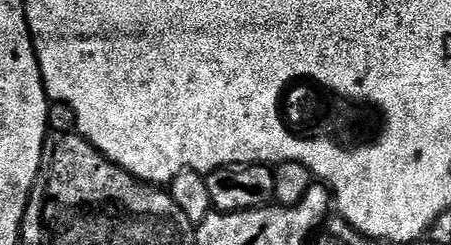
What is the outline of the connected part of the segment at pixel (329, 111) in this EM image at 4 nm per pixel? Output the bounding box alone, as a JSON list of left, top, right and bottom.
[275,73,383,154]

